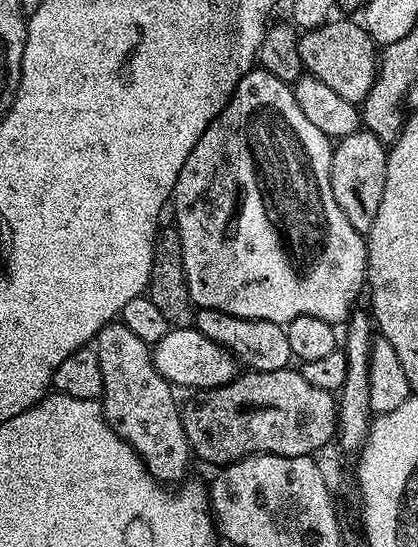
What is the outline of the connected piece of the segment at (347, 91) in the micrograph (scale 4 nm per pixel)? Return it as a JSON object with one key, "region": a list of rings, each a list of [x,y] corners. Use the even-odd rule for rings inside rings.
{"region":[[[335,17],[330,23],[303,31],[299,36],[299,52],[306,74],[329,85],[329,89],[345,97],[345,101],[359,105],[369,97],[369,89],[373,89],[375,73],[379,70],[379,55],[366,26],[359,21],[350,23],[347,19],[350,18]]]}

